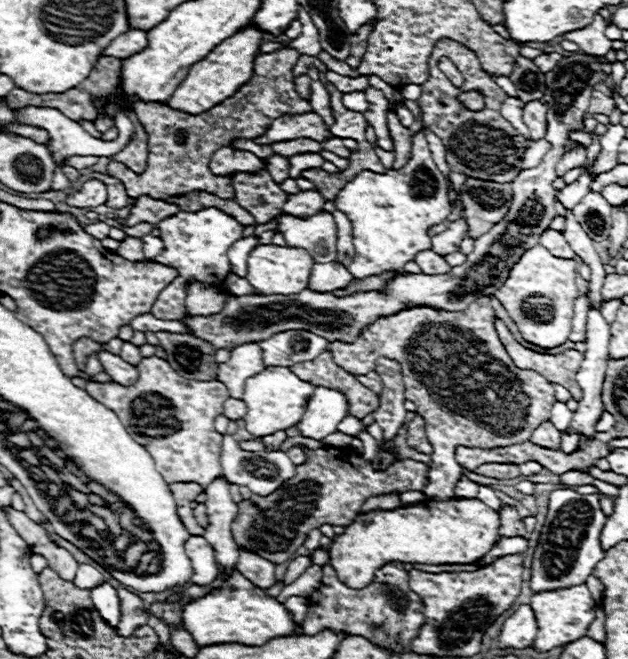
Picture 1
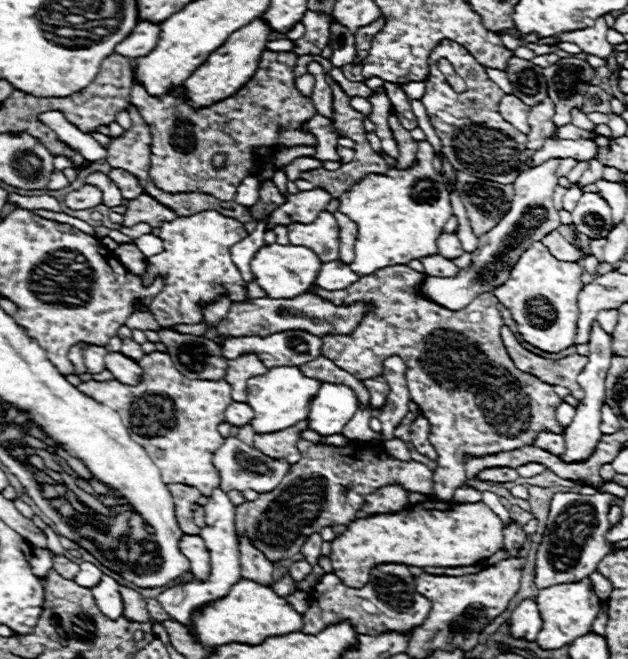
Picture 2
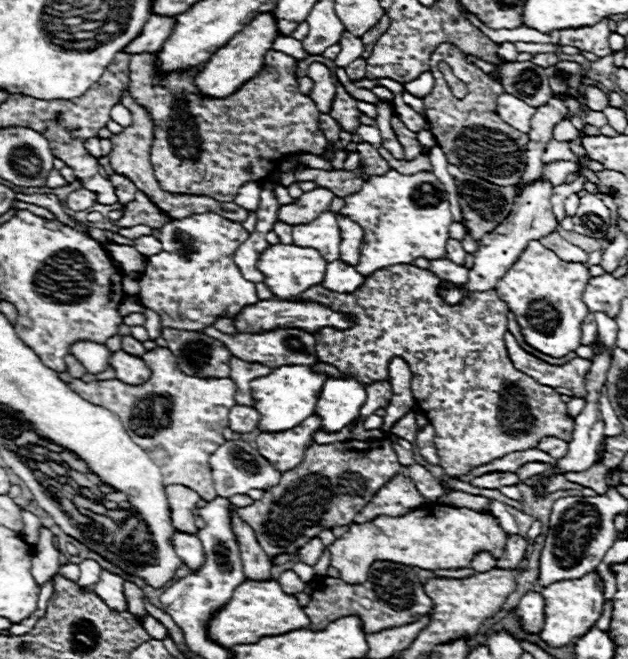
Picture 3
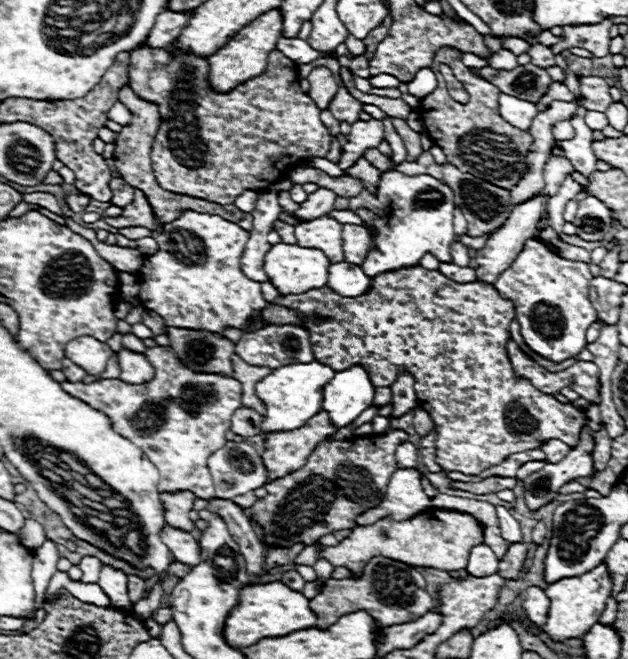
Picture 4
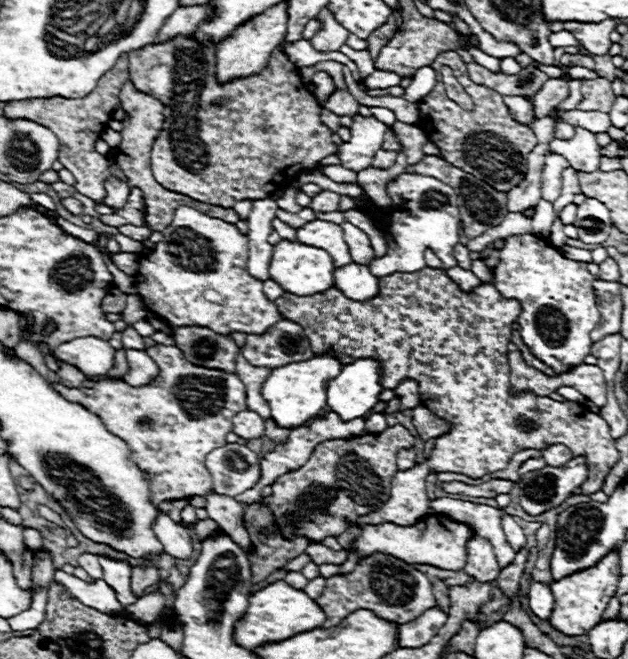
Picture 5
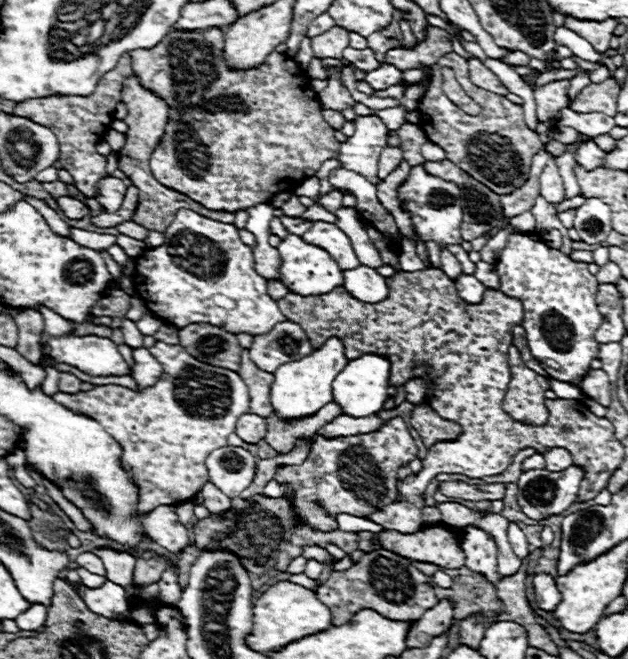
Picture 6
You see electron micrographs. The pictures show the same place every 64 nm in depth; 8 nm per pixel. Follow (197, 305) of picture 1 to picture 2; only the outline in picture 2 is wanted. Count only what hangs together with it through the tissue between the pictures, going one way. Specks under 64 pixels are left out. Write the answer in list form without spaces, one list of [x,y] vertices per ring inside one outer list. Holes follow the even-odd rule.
[[[218,298],[212,306],[204,308],[204,320],[216,324],[218,320],[222,320],[226,316],[228,310],[230,310],[230,300],[228,298]]]

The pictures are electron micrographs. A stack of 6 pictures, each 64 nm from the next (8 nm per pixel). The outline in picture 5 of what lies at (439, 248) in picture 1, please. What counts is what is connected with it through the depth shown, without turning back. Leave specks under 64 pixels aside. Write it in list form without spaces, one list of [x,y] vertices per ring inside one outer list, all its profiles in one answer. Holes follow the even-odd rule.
[[[456,244],[454,246],[454,258],[458,262],[460,268],[470,268],[472,266],[472,260],[470,260],[470,250],[464,246],[464,244]]]

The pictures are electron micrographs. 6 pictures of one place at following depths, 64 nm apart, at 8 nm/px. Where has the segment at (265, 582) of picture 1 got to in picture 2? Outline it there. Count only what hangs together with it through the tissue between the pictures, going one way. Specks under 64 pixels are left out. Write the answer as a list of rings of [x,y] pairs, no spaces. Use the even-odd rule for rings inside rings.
[[[242,536],[240,538],[240,574],[242,574],[242,578],[260,582],[262,586],[270,586],[270,584],[274,584],[272,570],[274,570],[274,564],[268,558],[264,558],[264,554],[260,550],[256,550],[246,536]]]

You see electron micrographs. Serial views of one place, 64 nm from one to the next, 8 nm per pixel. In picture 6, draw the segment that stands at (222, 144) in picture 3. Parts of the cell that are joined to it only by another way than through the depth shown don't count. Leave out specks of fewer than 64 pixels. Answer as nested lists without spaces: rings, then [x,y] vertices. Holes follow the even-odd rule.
[[[208,28],[208,30],[196,30],[196,32],[182,32],[182,30],[172,30],[168,32],[160,46],[152,48],[152,50],[132,50],[130,58],[132,58],[132,70],[134,76],[140,80],[140,84],[144,88],[150,88],[154,94],[158,94],[162,100],[168,102],[170,106],[170,120],[166,124],[164,136],[160,140],[160,144],[154,148],[152,158],[150,158],[150,168],[152,174],[158,178],[160,184],[186,194],[188,198],[200,202],[202,206],[210,208],[210,210],[226,210],[226,212],[236,212],[240,208],[250,208],[262,202],[270,202],[278,192],[292,192],[302,180],[314,176],[318,172],[318,168],[322,166],[324,160],[328,158],[336,158],[338,150],[340,150],[340,142],[334,138],[334,130],[324,122],[322,118],[322,106],[318,100],[318,94],[310,88],[310,78],[306,74],[306,70],[302,66],[298,66],[288,54],[280,54],[280,52],[272,52],[264,66],[252,68],[252,70],[230,70],[226,68],[224,60],[222,60],[222,48],[224,48],[224,34],[220,28]]]

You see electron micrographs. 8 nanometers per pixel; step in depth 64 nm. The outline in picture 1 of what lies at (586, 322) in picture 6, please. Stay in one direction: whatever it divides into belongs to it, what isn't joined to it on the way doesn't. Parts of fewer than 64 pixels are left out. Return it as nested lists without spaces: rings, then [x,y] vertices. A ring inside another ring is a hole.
[[[536,244],[516,262],[504,286],[494,292],[508,316],[518,324],[522,338],[542,348],[554,348],[568,340],[572,330],[572,308],[578,298],[576,262],[552,256],[544,246]]]

